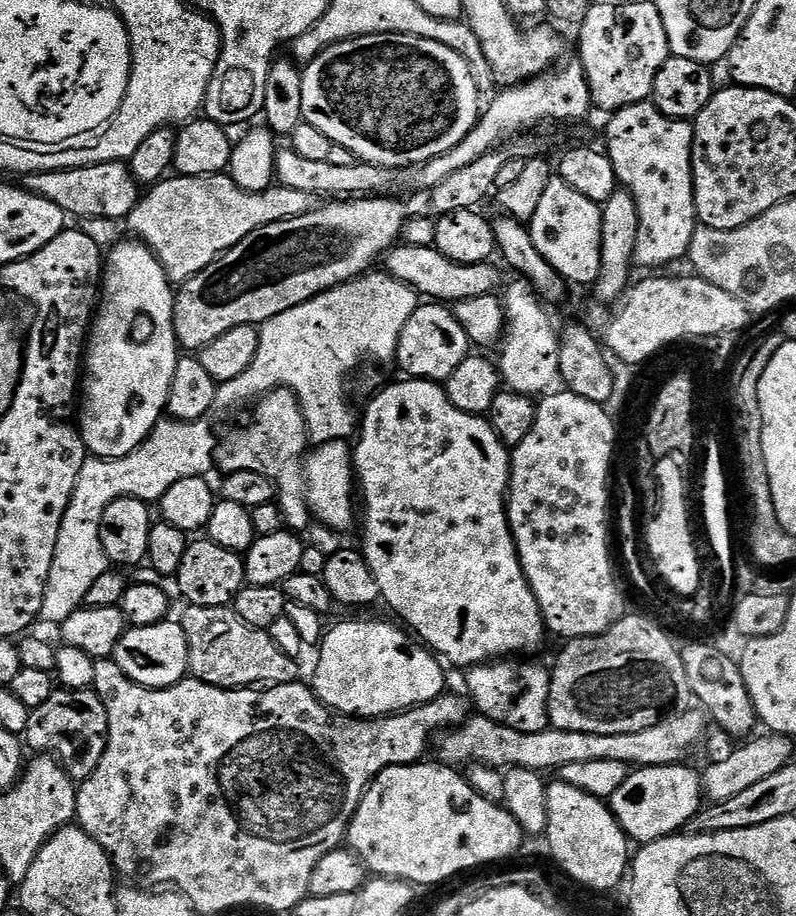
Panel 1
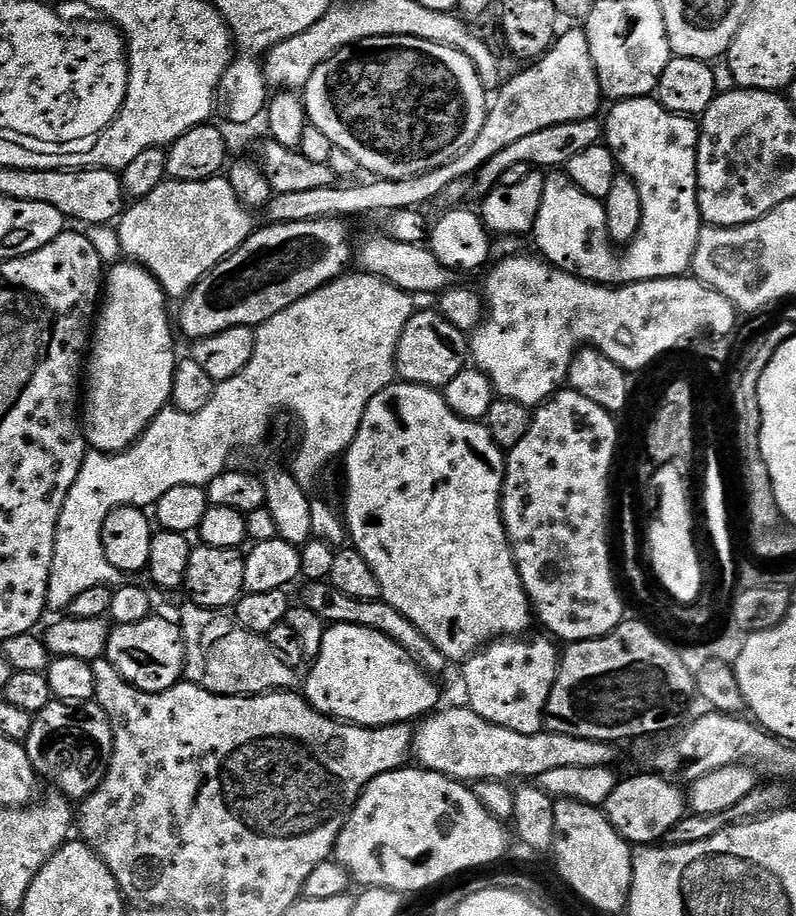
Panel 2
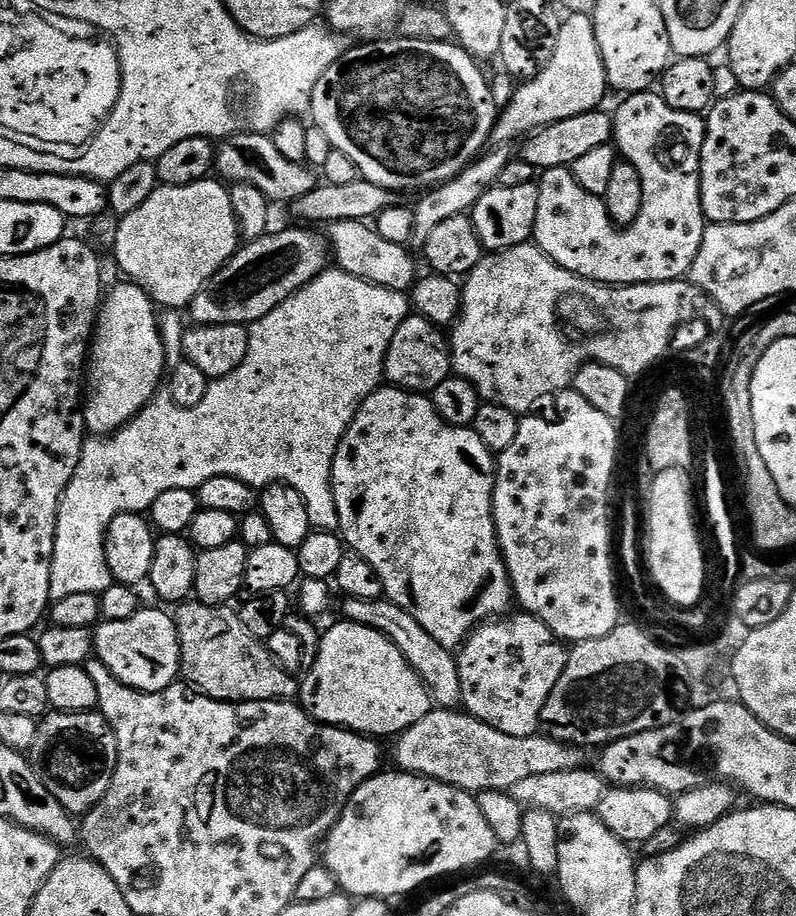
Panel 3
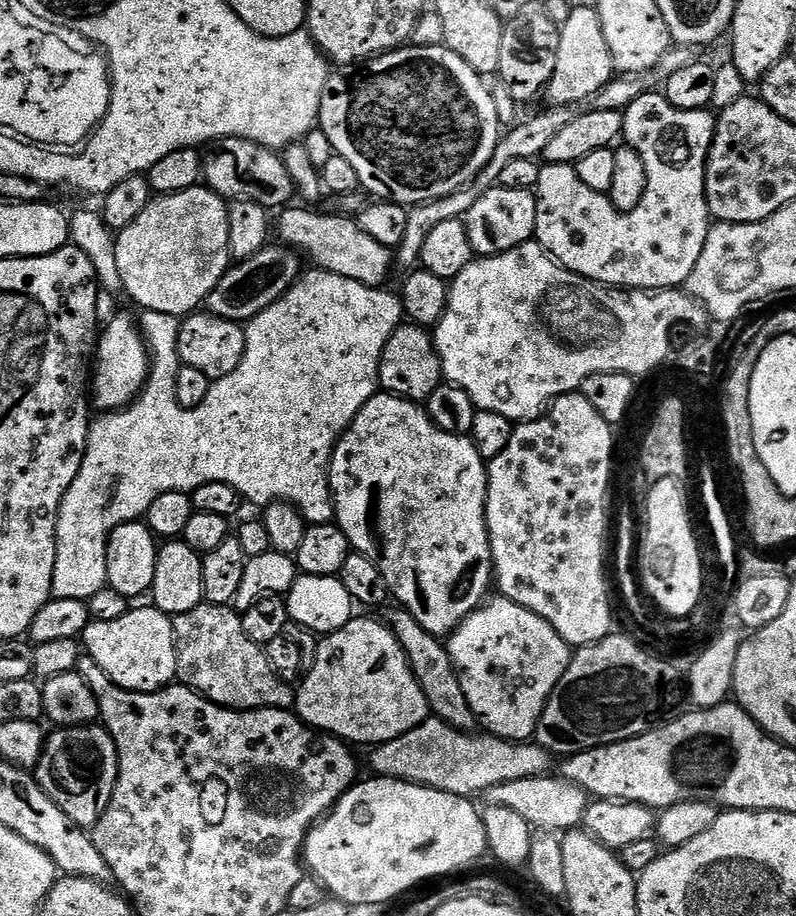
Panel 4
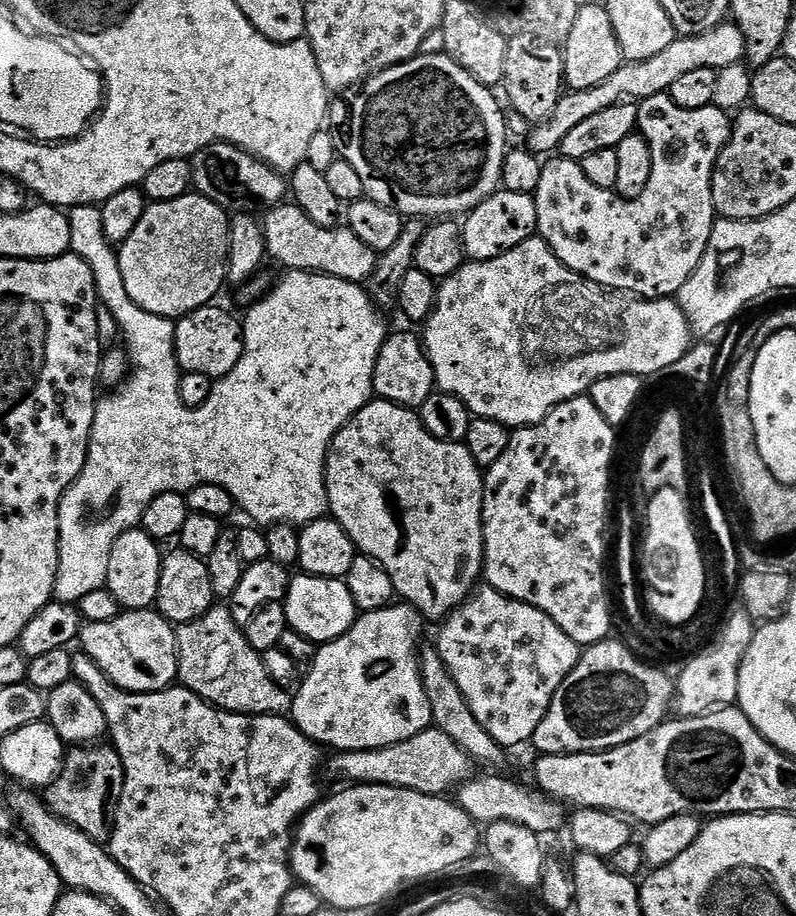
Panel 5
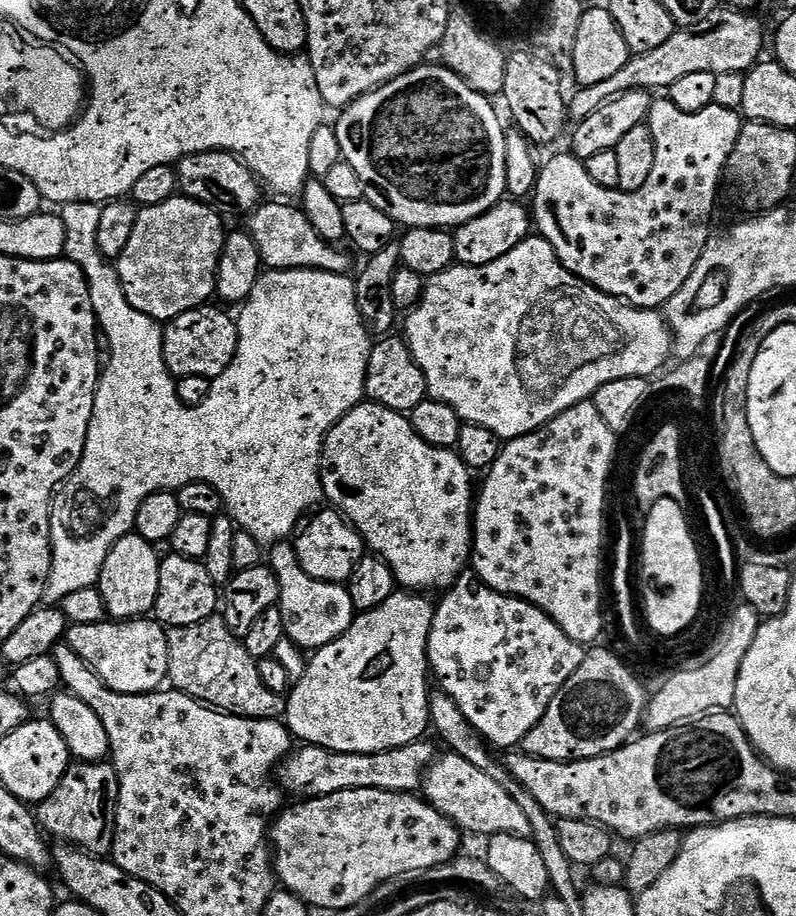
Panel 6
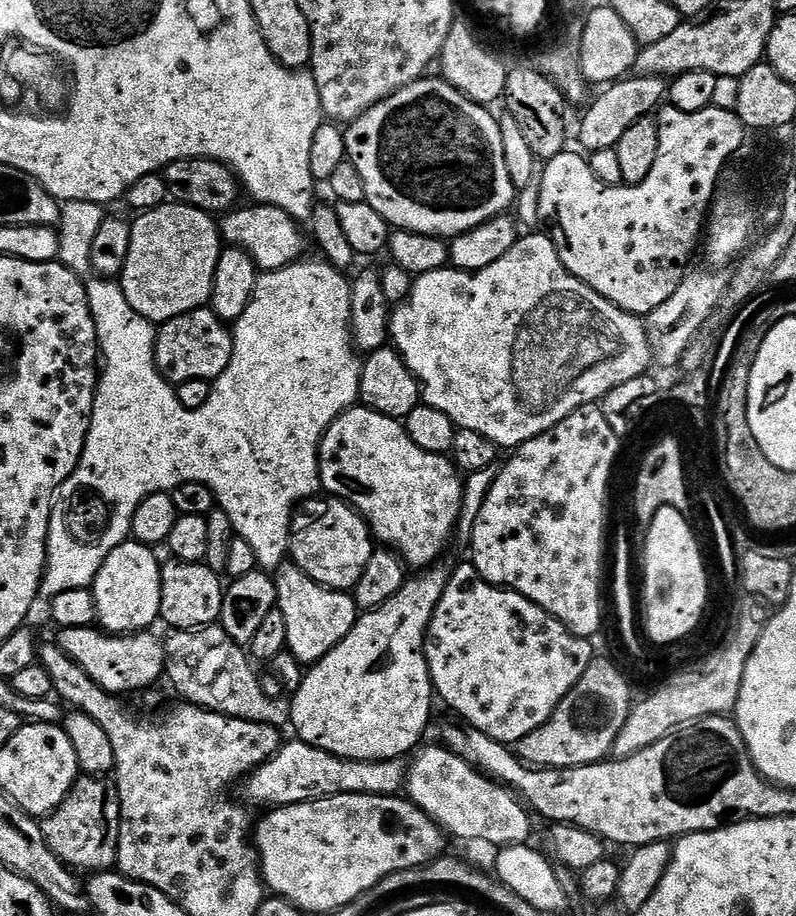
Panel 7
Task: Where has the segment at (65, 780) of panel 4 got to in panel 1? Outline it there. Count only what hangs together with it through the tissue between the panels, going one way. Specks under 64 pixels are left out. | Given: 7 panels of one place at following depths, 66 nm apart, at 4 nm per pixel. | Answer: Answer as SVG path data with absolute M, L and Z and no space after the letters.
M61 687L50 699L30 711L30 722L26 726L23 739L36 754L53 756L59 760L68 777L82 782L98 770L98 762L102 762L102 754L108 741L108 719L106 706L97 698L95 691Z

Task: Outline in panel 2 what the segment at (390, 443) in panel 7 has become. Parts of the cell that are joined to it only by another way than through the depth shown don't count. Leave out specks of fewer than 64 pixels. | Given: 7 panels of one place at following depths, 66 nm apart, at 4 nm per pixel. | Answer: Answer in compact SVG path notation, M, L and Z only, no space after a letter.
M393 382L390 386L386 386L378 394L374 394L374 398L370 398L370 406L366 406L366 414L362 414L362 422L358 426L358 434L354 434L354 442L350 442L347 452L342 457L342 465L344 464L344 508L342 507L342 515L348 530L348 538L351 547L358 550L358 554L362 554L362 558L366 558L366 562L370 562L370 570L374 570L374 578L378 578L378 586L382 599L394 606L394 610L398 610L398 614L406 614L406 618L410 618L410 622L414 622L414 626L418 626L418 630L422 630L422 634L426 634L426 638L430 638L430 642L434 642L434 646L438 646L438 650L442 650L442 654L449 662L463 662L468 659L474 652L480 651L486 644L491 644L494 640L501 638L516 638L527 630L531 624L534 624L534 613L532 604L528 600L526 590L522 586L522 578L516 569L516 563L512 557L512 548L508 545L508 535L504 529L504 516L500 513L500 495L504 489L504 466L506 463L505 453L496 445L494 438L490 438L487 428L483 423L467 420L458 414L454 414L454 410L450 410L450 406L446 402L443 391L435 388L427 388L421 384L405 384L403 382Z

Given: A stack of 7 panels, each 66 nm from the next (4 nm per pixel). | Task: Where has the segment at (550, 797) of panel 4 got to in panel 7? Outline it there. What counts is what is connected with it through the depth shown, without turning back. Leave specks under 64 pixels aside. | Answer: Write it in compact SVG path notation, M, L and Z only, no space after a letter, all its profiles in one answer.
M428 748L416 761L411 761L406 777L406 796L445 833L452 835L453 832L460 840L481 840L484 844L507 846L529 839L529 813L525 805L503 784L485 776L449 748Z

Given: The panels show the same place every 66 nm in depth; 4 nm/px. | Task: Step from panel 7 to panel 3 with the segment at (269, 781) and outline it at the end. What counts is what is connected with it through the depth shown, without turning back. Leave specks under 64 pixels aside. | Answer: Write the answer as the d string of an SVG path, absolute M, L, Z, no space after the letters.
M433 707L432 711L422 718L422 722L414 722L406 731L395 737L396 764L402 772L413 772L416 776L425 776L464 792L479 794L486 790L507 792L518 782L538 774L558 774L561 770L574 770L585 767L585 749L571 744L564 744L543 734L527 736L526 738L510 738L510 734L502 734L502 730L494 730L494 726L486 726L478 718L468 715L463 710Z

